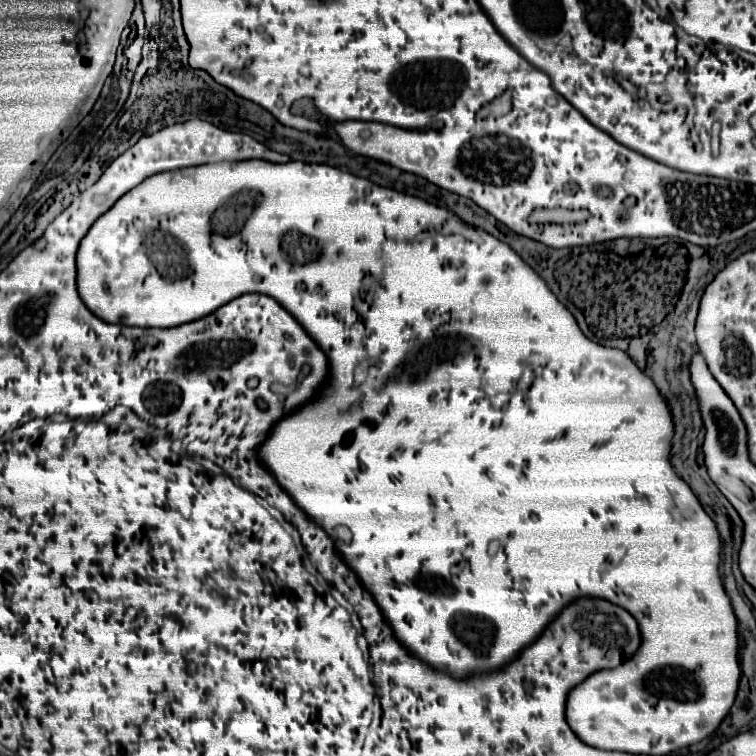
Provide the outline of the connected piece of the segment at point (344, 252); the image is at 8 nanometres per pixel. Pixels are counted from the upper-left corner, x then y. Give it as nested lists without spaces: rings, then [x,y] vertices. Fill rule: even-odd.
[[[267,160],[217,162],[149,176],[149,180],[143,180],[137,188],[113,204],[109,212],[101,214],[77,250],[77,292],[83,304],[97,318],[111,324],[141,328],[169,328],[199,320],[211,314],[217,306],[223,306],[247,292],[267,294],[295,316],[295,320],[327,356],[329,374],[319,392],[307,404],[303,404],[299,410],[293,410],[289,416],[283,416],[273,426],[269,440],[257,448],[257,456],[261,456],[261,464],[273,472],[277,484],[281,484],[281,488],[293,496],[297,508],[301,508],[309,520],[329,532],[329,538],[335,540],[337,552],[341,552],[345,564],[357,572],[357,578],[361,584],[365,584],[365,590],[373,596],[381,612],[385,612],[385,620],[393,624],[397,640],[401,640],[409,652],[421,658],[421,662],[429,664],[431,668],[441,668],[441,672],[449,672],[449,676],[457,680],[465,680],[465,676],[473,676],[473,672],[493,672],[493,668],[497,668],[497,660],[489,656],[489,648],[469,648],[461,636],[453,636],[449,600],[457,600],[457,596],[461,596],[457,572],[461,572],[461,568],[501,572],[501,576],[509,580],[509,596],[513,596],[513,592],[521,592],[521,600],[517,600],[517,604],[525,604],[525,588],[521,588],[521,584],[513,584],[513,536],[517,536],[525,524],[553,520],[557,512],[577,512],[583,516],[609,514],[601,516],[601,520],[613,520],[613,524],[617,524],[617,532],[613,532],[613,536],[617,536],[617,544],[609,544],[617,556],[609,556],[609,564],[613,564],[613,580],[605,580],[605,584],[601,584],[601,592],[605,592],[605,596],[625,596],[625,606],[635,606],[635,620],[643,638],[641,660],[645,660],[645,672],[649,672],[649,668],[661,668],[661,664],[673,664],[673,668],[685,668],[685,672],[693,676],[693,684],[697,684],[697,704],[693,704],[693,708],[701,708],[701,712],[697,712],[697,728],[693,728],[693,732],[689,732],[681,744],[691,746],[711,736],[721,720],[729,714],[741,680],[739,622],[717,568],[721,556],[719,530],[703,510],[699,498],[675,474],[669,462],[673,438],[673,416],[669,416],[669,404],[661,396],[655,382],[649,380],[645,372],[641,372],[637,362],[627,352],[619,348],[605,348],[585,338],[577,320],[573,320],[573,314],[553,296],[545,280],[541,280],[533,268],[517,258],[509,244],[503,244],[481,228],[465,224],[465,220],[457,218],[457,214],[449,212],[447,208],[439,208],[421,198],[401,194],[393,188],[377,186],[367,178],[341,172],[339,168],[327,164],[305,164],[295,160],[285,164],[273,164]],[[181,248],[187,254],[187,264],[181,264]],[[367,278],[375,288],[373,302],[363,326],[353,310],[353,302]],[[365,356],[369,366],[361,384],[355,380],[355,368]],[[527,368],[533,372],[533,384],[519,386],[519,380]]]

